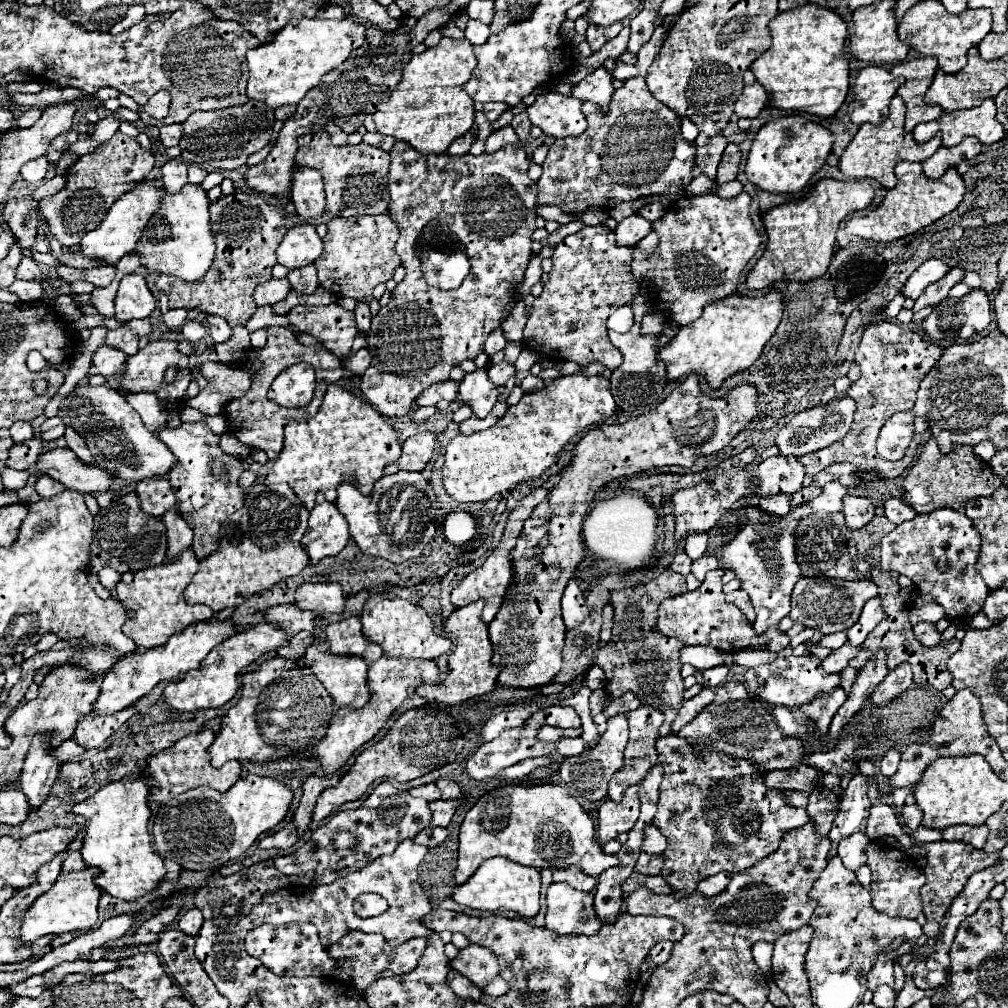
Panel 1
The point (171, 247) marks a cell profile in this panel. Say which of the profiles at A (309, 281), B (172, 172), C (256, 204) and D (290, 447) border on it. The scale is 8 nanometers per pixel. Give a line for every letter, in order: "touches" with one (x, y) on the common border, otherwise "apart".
A: apart
B: touches (177, 190)
C: touches (212, 260)
D: apart

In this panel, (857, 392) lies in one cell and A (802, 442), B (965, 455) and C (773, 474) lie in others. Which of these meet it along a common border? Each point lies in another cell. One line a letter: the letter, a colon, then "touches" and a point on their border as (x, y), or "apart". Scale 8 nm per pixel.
A: touches (841, 437)
B: touches (922, 446)
C: touches (804, 471)

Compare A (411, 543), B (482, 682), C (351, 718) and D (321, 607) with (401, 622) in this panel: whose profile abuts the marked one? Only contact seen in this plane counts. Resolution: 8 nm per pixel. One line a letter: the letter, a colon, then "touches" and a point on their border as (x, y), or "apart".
A: apart
B: touches (452, 645)
C: touches (408, 657)
D: apart

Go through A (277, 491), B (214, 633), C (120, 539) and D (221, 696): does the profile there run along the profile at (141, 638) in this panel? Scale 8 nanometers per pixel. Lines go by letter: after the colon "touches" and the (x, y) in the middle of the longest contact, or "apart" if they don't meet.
A: touches (195, 603)
B: touches (171, 635)
C: touches (150, 566)
D: apart

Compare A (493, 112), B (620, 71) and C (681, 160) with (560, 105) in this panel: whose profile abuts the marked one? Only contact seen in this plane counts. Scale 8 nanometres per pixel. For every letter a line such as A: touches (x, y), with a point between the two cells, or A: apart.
A: apart
B: apart
C: touches (586, 124)

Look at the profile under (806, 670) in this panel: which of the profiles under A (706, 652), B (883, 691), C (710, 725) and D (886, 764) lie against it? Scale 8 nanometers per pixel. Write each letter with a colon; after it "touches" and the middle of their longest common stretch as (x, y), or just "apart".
A: apart
B: apart
C: touches (755, 697)
D: apart

